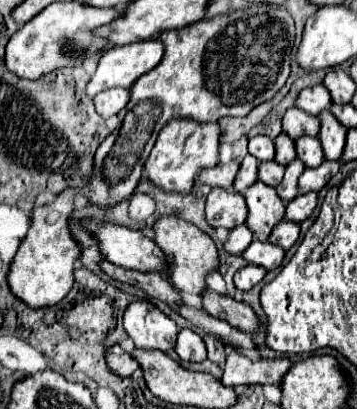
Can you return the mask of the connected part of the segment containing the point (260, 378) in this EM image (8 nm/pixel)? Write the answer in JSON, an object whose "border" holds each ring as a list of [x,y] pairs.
{"border":[[[232,351],[226,357],[224,363],[224,375],[222,383],[228,387],[238,385],[278,385],[282,383],[282,377],[290,369],[290,361],[286,357],[282,359],[260,359],[252,361],[246,355]]]}

